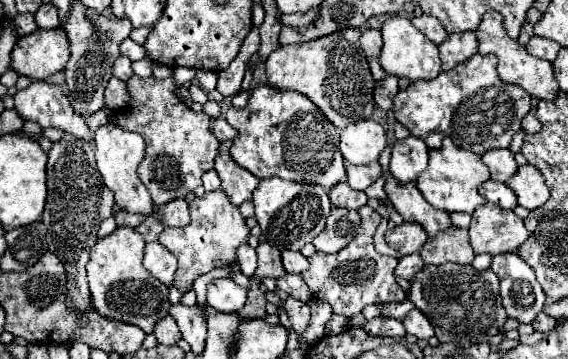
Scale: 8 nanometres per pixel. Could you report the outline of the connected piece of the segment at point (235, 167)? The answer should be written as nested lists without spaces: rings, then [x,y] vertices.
[[[231,140],[221,142],[217,158],[215,158],[215,170],[221,178],[221,190],[229,198],[233,206],[241,206],[245,200],[251,200],[253,190],[259,184],[259,178],[253,176],[249,170],[241,168],[229,154]]]

